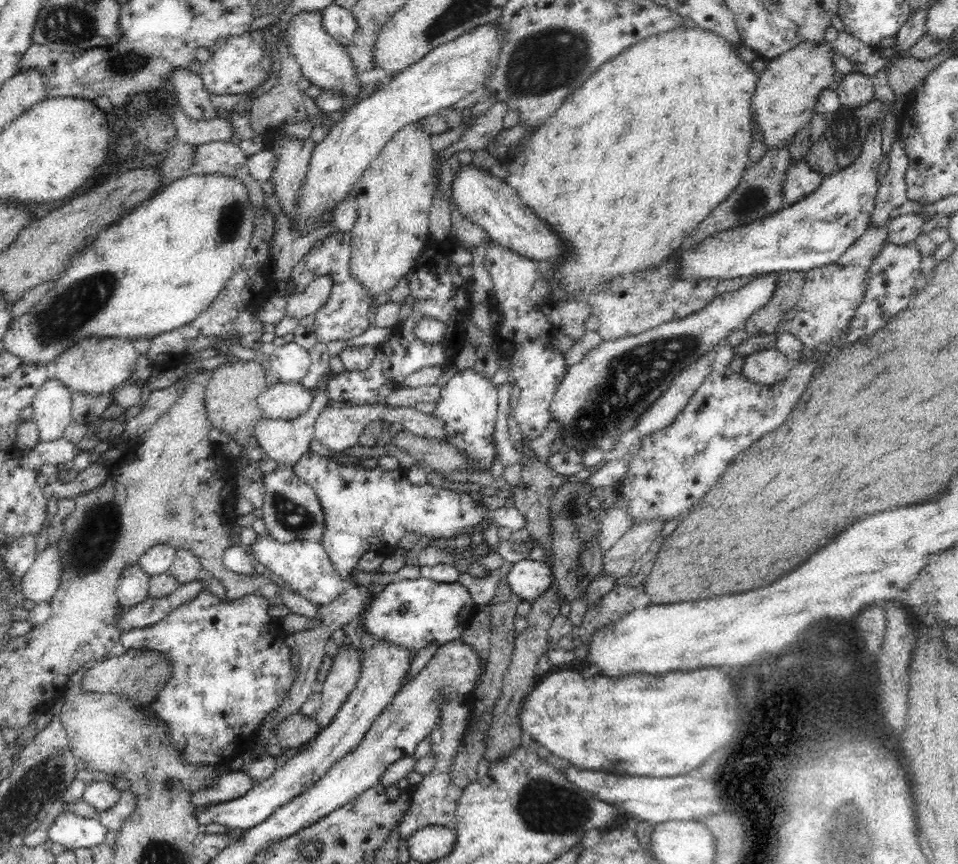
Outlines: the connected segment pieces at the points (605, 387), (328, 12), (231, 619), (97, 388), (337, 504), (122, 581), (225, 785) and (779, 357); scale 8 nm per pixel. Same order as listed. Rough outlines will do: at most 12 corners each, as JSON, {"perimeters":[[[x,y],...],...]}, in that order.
{"perimeters":[[[776,273],[687,318],[602,341],[549,409],[583,454],[638,416],[772,298]],[[334,2],[321,13],[326,32],[348,46],[357,29],[352,11]],[[206,588],[124,648],[190,766],[251,753],[298,671],[268,599]],[[88,336],[58,356],[52,375],[71,392],[106,395],[139,355],[126,338]],[[306,452],[291,466],[324,513],[347,586],[406,533],[456,538],[492,518],[469,493]],[[122,570],[115,594],[124,609],[148,598],[150,577]],[[240,765],[189,801],[193,812],[240,798],[258,784]],[[778,349],[744,358],[740,373],[752,382],[782,382],[795,365]]]}

